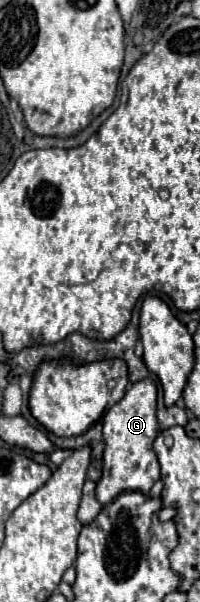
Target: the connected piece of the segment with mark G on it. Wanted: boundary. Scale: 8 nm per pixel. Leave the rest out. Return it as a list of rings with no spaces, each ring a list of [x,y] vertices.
[[[145,377],[125,391],[123,399],[117,401],[101,419],[103,423],[103,469],[97,481],[95,493],[101,503],[111,503],[119,491],[149,491],[159,479],[159,461],[153,451],[153,441],[159,433],[157,425],[157,385],[151,377]]]

